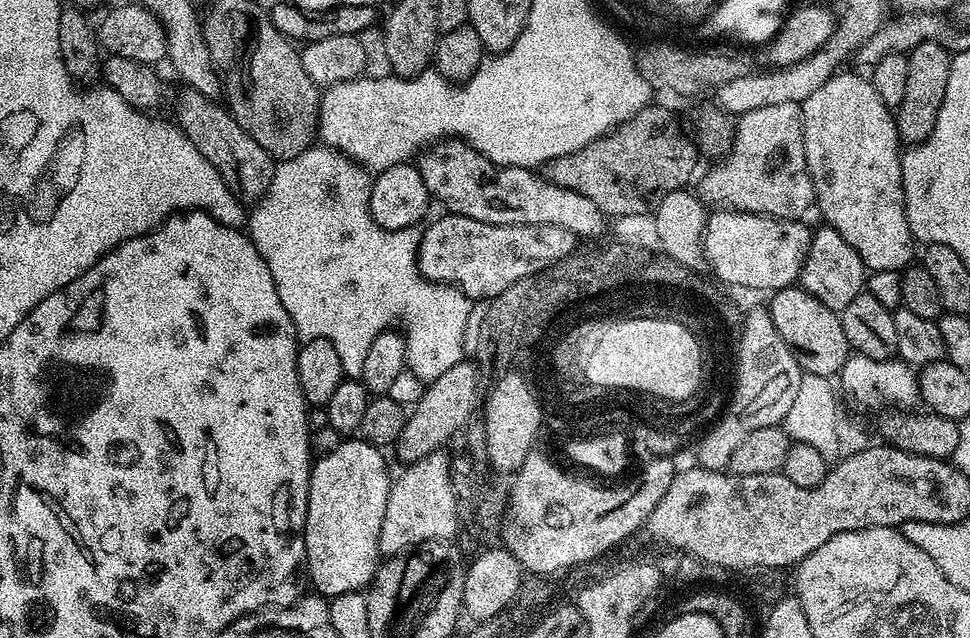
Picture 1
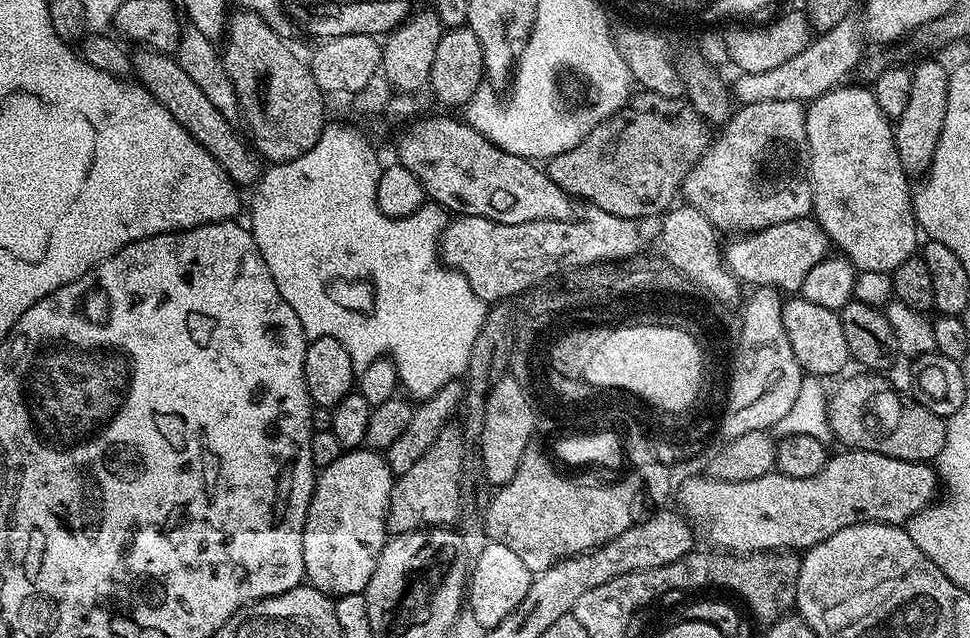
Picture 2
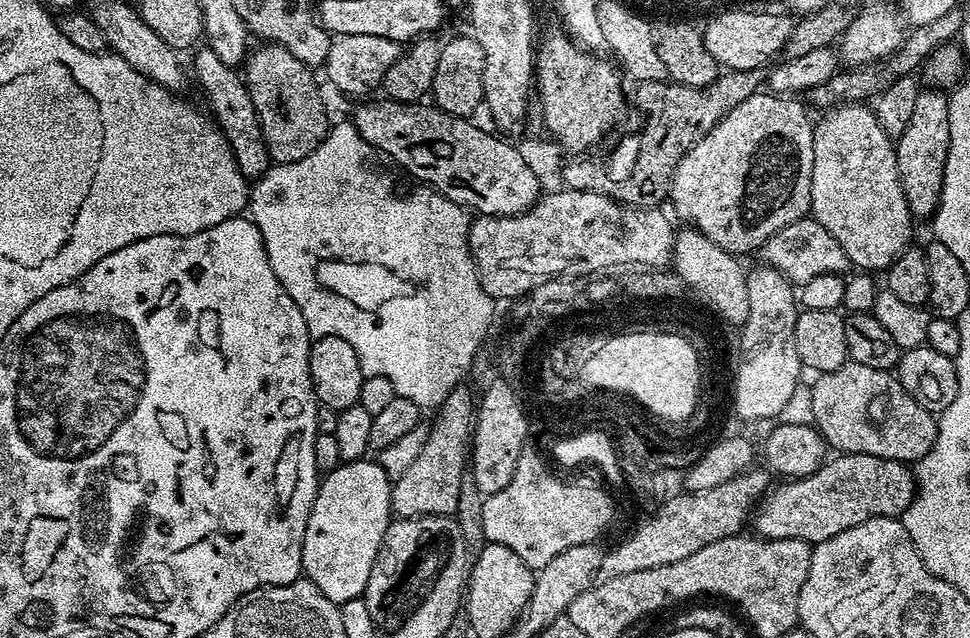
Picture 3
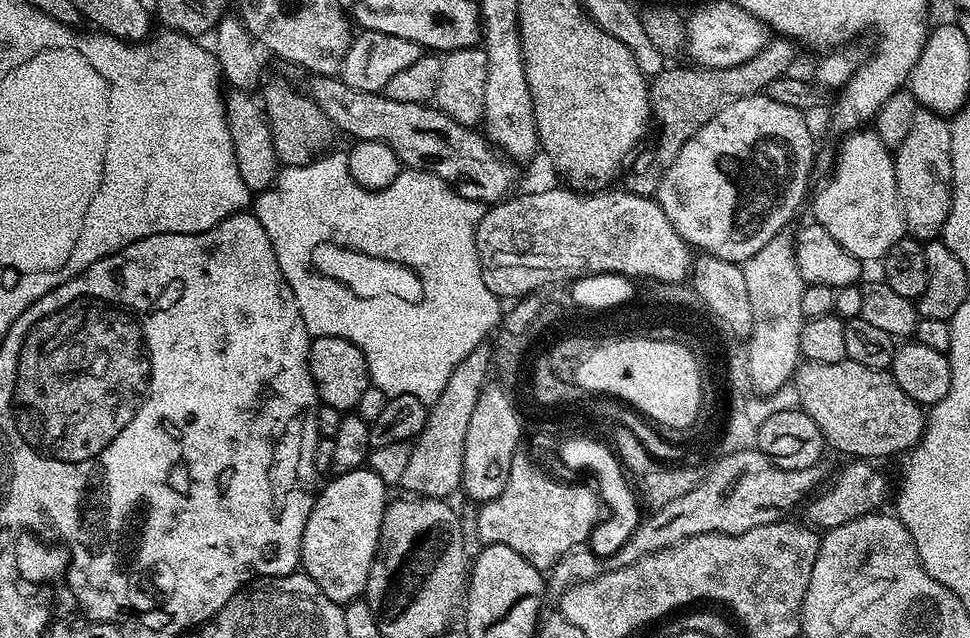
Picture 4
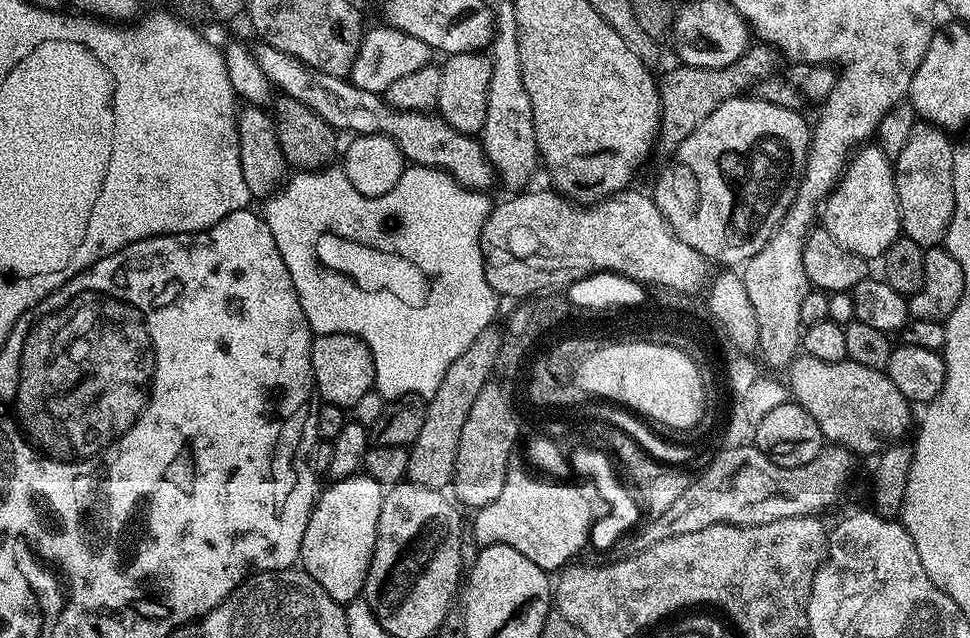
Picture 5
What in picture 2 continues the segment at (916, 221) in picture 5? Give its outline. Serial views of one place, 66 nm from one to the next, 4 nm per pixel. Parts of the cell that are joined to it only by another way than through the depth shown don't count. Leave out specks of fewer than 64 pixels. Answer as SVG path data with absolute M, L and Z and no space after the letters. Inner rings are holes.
M921 59L915 65L917 68L911 69L910 99L906 102L906 110L902 110L902 114L894 120L896 149L905 172L909 174L927 173L930 162L934 158L934 150L938 146L938 138L942 134L942 122L946 122L950 72L947 67L944 69L936 60L939 59Z

